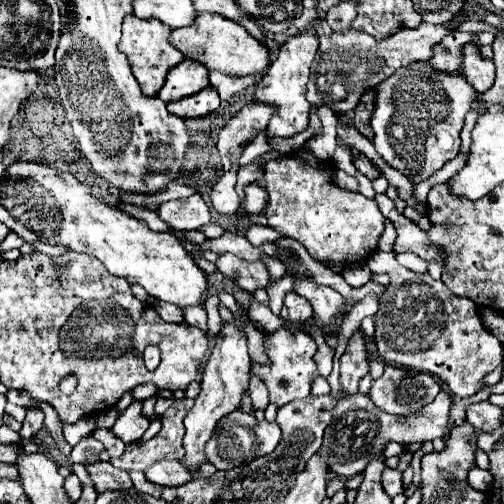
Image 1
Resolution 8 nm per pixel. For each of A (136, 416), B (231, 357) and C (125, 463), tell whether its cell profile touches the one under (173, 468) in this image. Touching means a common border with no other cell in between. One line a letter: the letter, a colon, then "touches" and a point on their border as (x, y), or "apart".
A: apart
B: touches (186, 466)
C: touches (160, 460)

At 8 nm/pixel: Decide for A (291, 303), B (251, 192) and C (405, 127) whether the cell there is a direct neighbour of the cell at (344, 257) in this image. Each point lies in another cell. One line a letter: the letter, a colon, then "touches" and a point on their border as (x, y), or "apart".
A: apart
B: touches (268, 197)
C: apart

